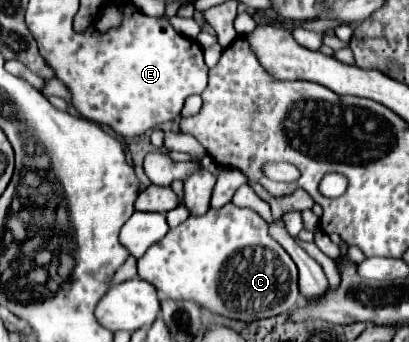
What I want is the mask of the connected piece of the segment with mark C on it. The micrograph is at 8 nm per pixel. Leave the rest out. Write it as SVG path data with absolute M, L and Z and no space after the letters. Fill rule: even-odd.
M226 204L220 210L210 208L204 216L188 218L178 228L172 228L164 240L150 246L138 260L138 276L156 286L160 298L190 300L226 318L244 322L286 314L296 306L300 294L298 268L288 252L270 236L268 224L254 210L234 204Z

